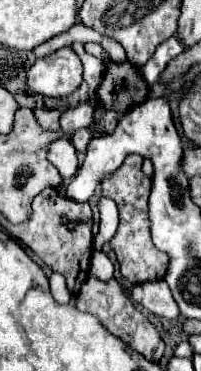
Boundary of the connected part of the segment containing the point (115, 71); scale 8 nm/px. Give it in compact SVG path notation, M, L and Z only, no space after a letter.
M107 62L103 80L97 88L97 108L93 118L101 122L103 114L109 110L117 112L118 122L133 106L145 102L149 96L149 86L141 76L141 70L131 62Z

